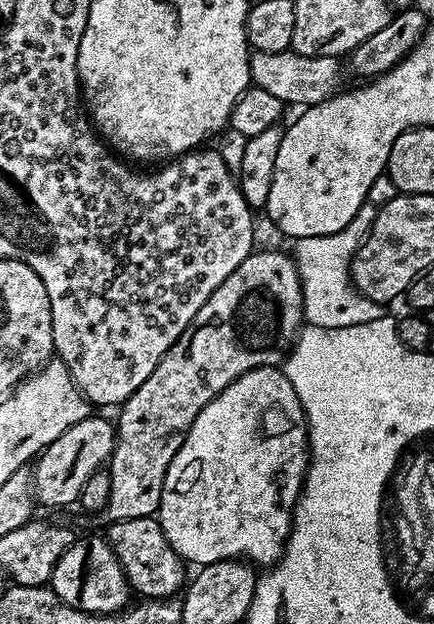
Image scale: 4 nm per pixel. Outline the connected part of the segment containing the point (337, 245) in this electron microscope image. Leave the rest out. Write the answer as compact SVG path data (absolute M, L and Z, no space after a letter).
M364 204L350 219L342 231L330 235L301 237L295 242L294 260L300 272L304 292L304 320L307 324L323 329L334 327L358 327L358 323L370 323L382 316L381 302L366 299L352 284L352 257L365 237L372 232L377 206Z

